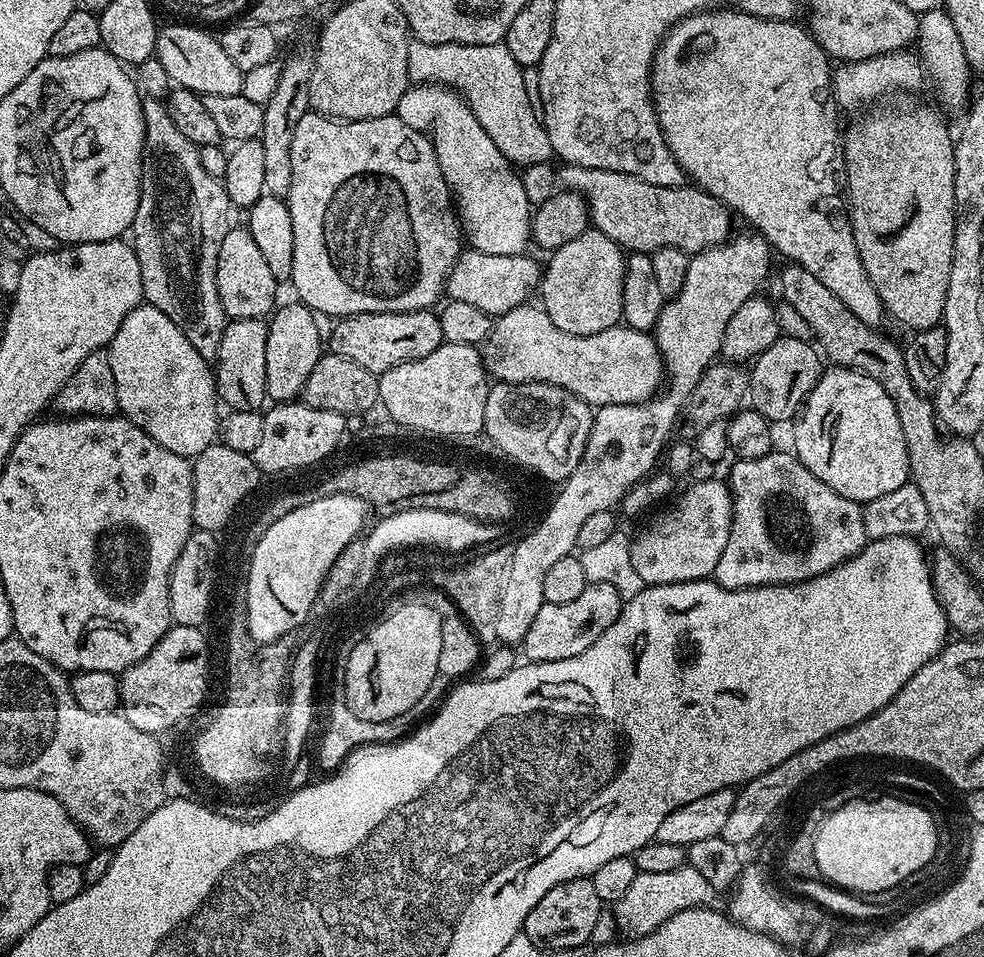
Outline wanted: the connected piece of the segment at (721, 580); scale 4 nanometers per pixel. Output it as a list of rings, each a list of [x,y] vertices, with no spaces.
[[[773,450],[762,458],[736,460],[733,463],[732,525],[730,538],[726,538],[726,550],[718,558],[714,573],[716,583],[724,588],[761,588],[767,584],[797,584],[815,576],[826,574],[850,558],[854,558],[869,543],[866,526],[863,525],[863,507],[850,498],[842,498],[826,482],[810,474],[801,460],[791,451]]]

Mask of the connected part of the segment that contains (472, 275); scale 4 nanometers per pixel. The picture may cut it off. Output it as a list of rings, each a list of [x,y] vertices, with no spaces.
[[[469,247],[461,251],[459,260],[450,270],[446,285],[448,300],[461,300],[469,305],[478,306],[491,318],[505,316],[520,304],[529,303],[528,296],[540,286],[542,264],[531,260],[528,254],[511,256],[510,254],[494,255],[480,253]]]

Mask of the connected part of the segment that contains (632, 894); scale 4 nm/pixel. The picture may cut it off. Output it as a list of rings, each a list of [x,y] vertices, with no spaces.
[[[691,866],[678,870],[661,867],[657,872],[637,871],[634,883],[618,898],[614,905],[616,931],[624,940],[637,940],[662,926],[674,914],[691,908],[707,908],[717,898],[718,891],[706,878]]]

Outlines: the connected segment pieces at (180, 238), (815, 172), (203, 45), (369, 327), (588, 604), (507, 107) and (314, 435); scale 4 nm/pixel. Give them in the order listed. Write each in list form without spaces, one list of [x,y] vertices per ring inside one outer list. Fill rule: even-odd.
[[[145,99],[143,105],[144,157],[140,159],[140,201],[130,229],[130,243],[142,270],[144,300],[162,310],[162,314],[166,314],[166,318],[170,318],[170,322],[174,322],[174,326],[186,334],[190,346],[194,346],[204,360],[212,362],[220,355],[226,323],[222,302],[218,298],[216,267],[218,246],[222,246],[222,238],[226,238],[230,227],[228,195],[221,181],[202,170],[198,145],[190,142],[190,138],[186,138],[186,134],[181,134],[178,126],[174,126],[167,103],[164,100]]]
[[[705,10],[679,20],[675,26],[668,29],[664,41],[660,43],[660,48],[656,52],[656,57],[652,60],[652,100],[656,104],[656,117],[666,146],[670,154],[674,154],[685,177],[695,187],[721,200],[739,219],[741,216],[742,219],[749,220],[756,227],[753,229],[763,236],[779,255],[781,252],[785,256],[783,258],[785,261],[810,270],[810,274],[814,274],[814,278],[818,278],[818,282],[822,282],[822,286],[826,286],[830,294],[837,296],[859,320],[866,322],[866,326],[879,329],[880,323],[886,320],[884,303],[882,298],[878,298],[878,290],[874,290],[874,282],[868,280],[866,270],[862,266],[862,258],[854,242],[850,212],[846,207],[845,197],[841,195],[844,153],[842,151],[842,124],[840,128],[839,122],[836,121],[836,115],[838,115],[836,101],[832,99],[833,71],[830,58],[822,50],[816,37],[805,25],[803,28],[800,22],[754,18],[750,14],[735,10],[729,10],[729,12]]]
[[[191,23],[172,24],[169,28],[161,27],[156,33],[155,59],[166,66],[166,74],[172,79],[173,85],[188,88],[201,96],[210,94],[240,94],[244,73],[234,66],[232,59],[222,50],[219,39],[211,36],[211,31],[203,27],[191,28]]]
[[[435,311],[423,312],[363,312],[353,316],[341,316],[335,321],[332,333],[327,333],[326,348],[333,356],[345,356],[350,362],[358,362],[366,370],[377,374],[390,370],[399,364],[414,362],[418,358],[426,358],[426,354],[434,354],[440,344],[445,343],[442,326]]]
[[[589,584],[574,602],[558,602],[557,604],[545,604],[538,610],[538,615],[534,617],[534,622],[530,622],[530,630],[526,630],[526,638],[522,645],[524,651],[523,659],[533,664],[542,662],[558,662],[562,658],[574,658],[574,654],[582,654],[618,618],[622,607],[622,598],[614,586],[605,584]]]
[[[414,40],[409,43],[407,50],[407,74],[409,81],[414,84],[435,83],[457,89],[480,122],[480,126],[513,165],[525,168],[531,164],[549,163],[553,159],[550,138],[538,115],[529,83],[528,86],[526,84],[525,71],[503,42],[472,46],[469,43],[432,44]]]
[[[276,402],[271,407],[263,413],[262,438],[250,453],[261,473],[316,461],[320,456],[332,456],[340,439],[345,439],[344,416],[334,410],[318,410],[303,402]]]

